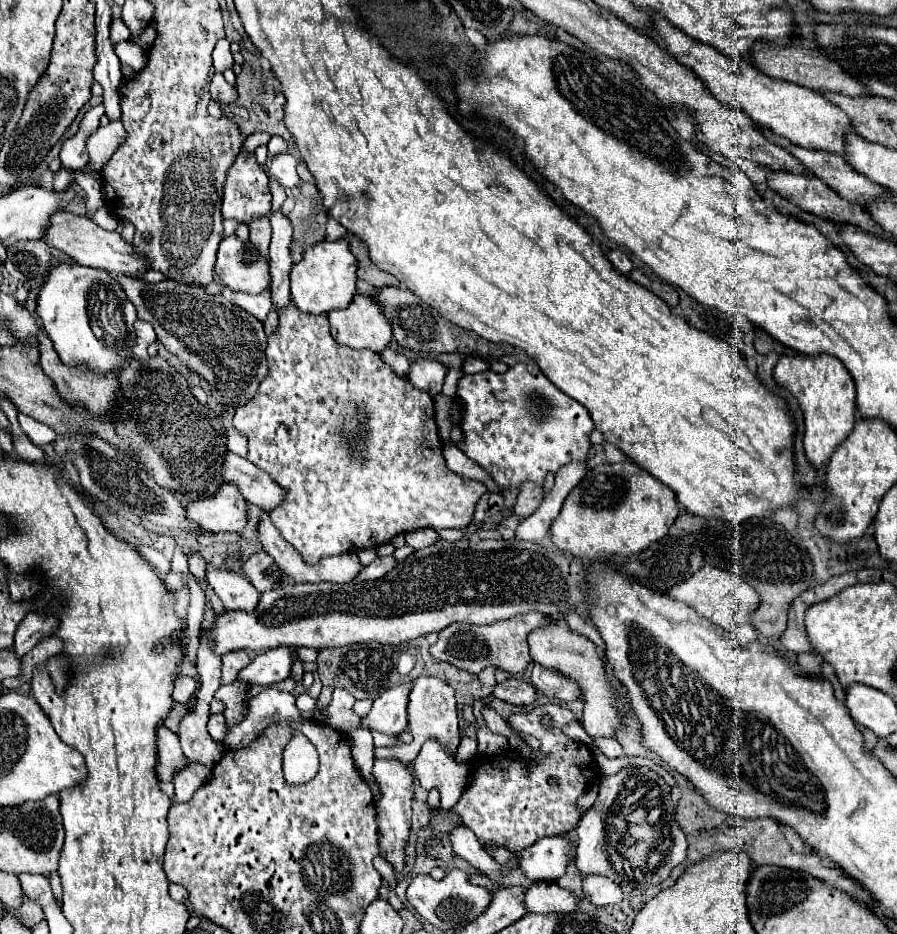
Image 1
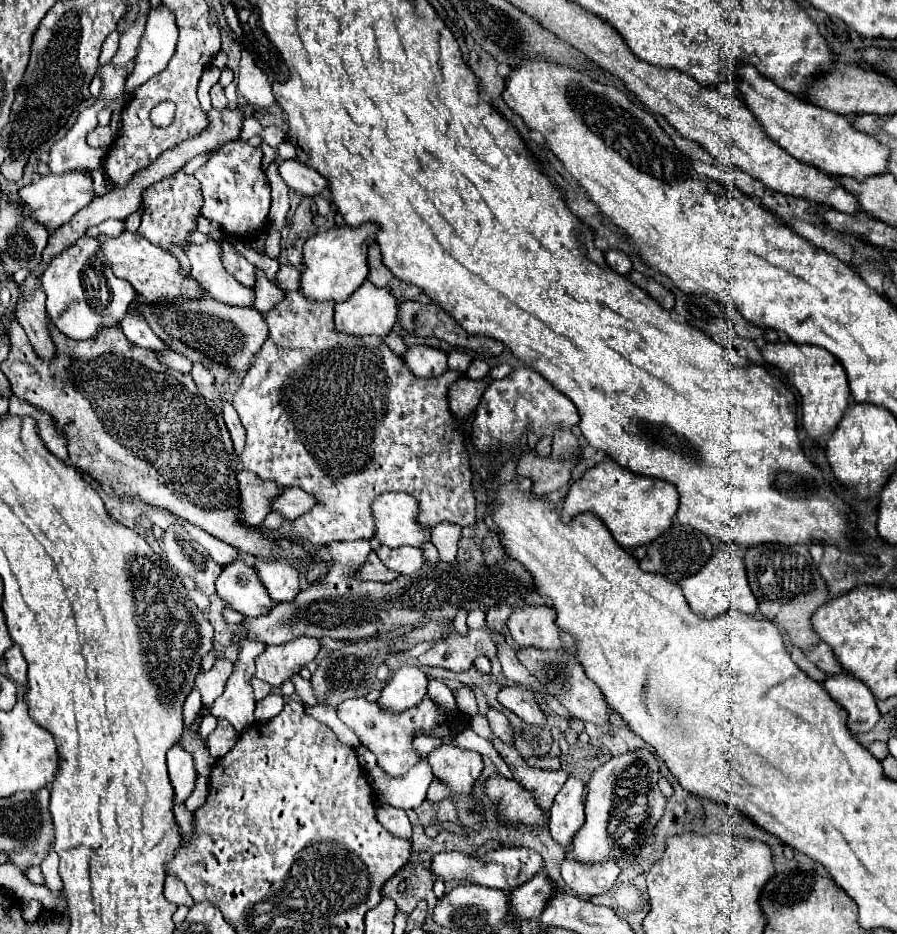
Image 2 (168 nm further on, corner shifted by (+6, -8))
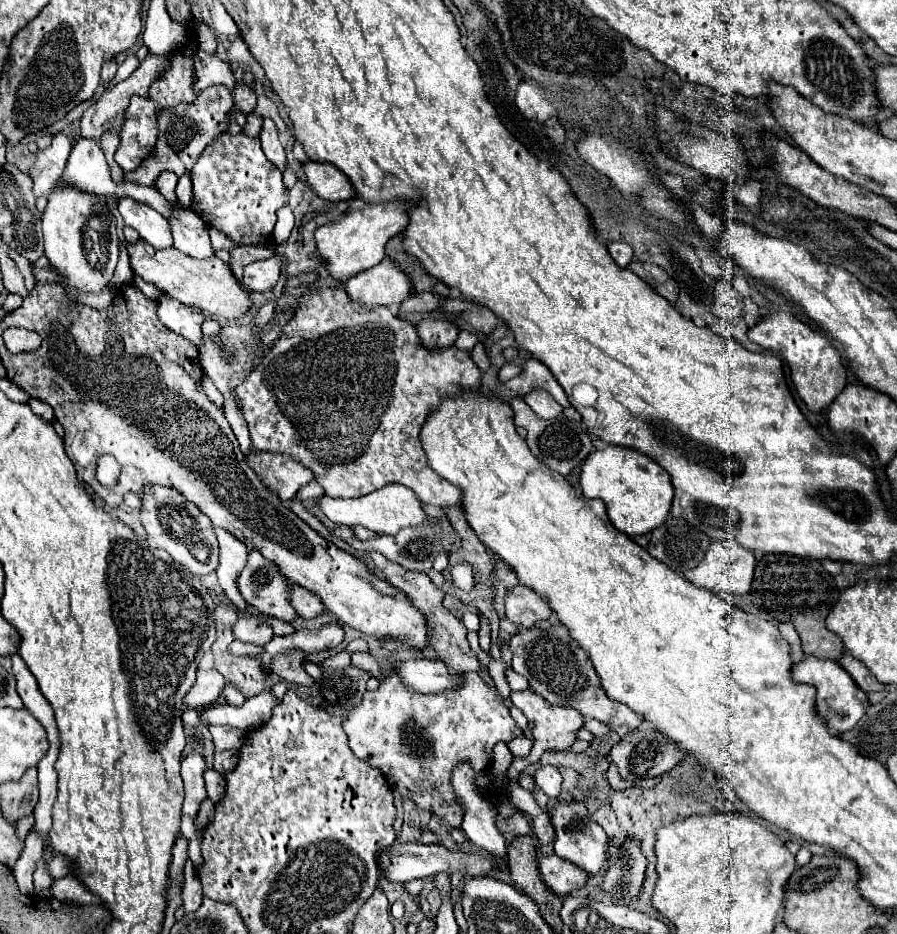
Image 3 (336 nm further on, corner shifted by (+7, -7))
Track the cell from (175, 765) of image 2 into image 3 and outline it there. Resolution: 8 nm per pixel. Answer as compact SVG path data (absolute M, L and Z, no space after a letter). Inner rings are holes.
M189 753L181 761L181 777L185 787L185 801L183 801L183 815L197 817L201 803L207 799L205 791L205 759L199 753Z

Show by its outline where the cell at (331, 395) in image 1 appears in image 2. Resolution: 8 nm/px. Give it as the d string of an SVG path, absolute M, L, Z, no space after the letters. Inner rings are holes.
M294 290L290 294L284 296L282 302L278 302L270 312L264 314L264 322L268 324L268 338L262 344L260 352L256 354L254 364L250 366L250 370L246 372L242 386L236 390L234 394L234 402L232 406L236 408L242 426L246 428L246 448L240 454L240 464L242 470L254 472L260 480L264 482L276 482L282 488L302 488L304 492L308 492L310 496L316 498L316 506L302 514L300 518L296 518L292 522L292 540L302 544L308 542L310 546L326 546L330 542L354 542L354 540L370 540L376 532L374 526L374 516L372 516L372 504L374 500L384 494L384 492L404 492L410 494L418 500L418 524L424 528L434 528L440 522L452 522L458 524L460 528L464 526L472 526L476 522L476 500L474 500L474 492L472 492L472 472L470 472L470 464L468 464L468 452L464 446L464 422L456 424L450 408L448 408L448 400L446 400L446 392L448 386L460 378L460 374L456 372L446 372L440 378L430 378L430 380L418 380L416 376L410 376L410 370L406 368L404 360L394 356L388 346L384 344L384 340L378 340L376 336L366 336L366 338L358 338L358 336L342 336L340 332L334 332L334 304L310 304L310 300L306 300L300 290Z

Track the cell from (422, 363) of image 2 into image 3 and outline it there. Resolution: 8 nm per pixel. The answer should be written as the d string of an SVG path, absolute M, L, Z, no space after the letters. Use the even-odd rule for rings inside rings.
M423 319L417 329L427 347L451 347L459 335L459 327L447 319Z

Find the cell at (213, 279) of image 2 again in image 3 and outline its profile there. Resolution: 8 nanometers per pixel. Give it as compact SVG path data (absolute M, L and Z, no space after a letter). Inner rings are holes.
M173 205L171 207L171 235L175 241L175 249L183 251L189 257L213 257L213 247L209 241L209 227L207 223L189 207Z

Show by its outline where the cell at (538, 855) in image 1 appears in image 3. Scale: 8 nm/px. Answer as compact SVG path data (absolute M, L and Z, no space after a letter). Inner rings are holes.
M395 843L385 851L377 853L377 865L381 869L381 877L395 881L395 883L405 883L411 879L427 879L435 877L437 871L449 871L449 873L465 873L471 877L481 877L489 871L495 869L497 861L495 859L483 859L481 855L473 853L467 855L463 851L449 851L443 845L419 845L419 843Z

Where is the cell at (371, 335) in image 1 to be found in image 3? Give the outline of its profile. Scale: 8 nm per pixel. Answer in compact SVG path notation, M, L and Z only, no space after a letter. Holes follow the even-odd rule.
M383 259L379 265L367 269L367 271L361 271L357 275L353 275L349 281L347 281L347 293L353 301L361 301L365 305L365 309L375 309L377 305L395 305L395 303L401 303L405 297L411 295L411 279L407 277L407 273L403 273L397 263L393 263L391 259Z

